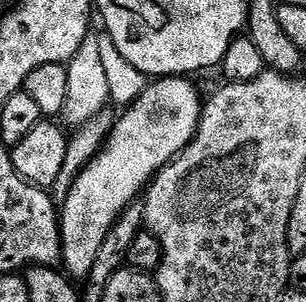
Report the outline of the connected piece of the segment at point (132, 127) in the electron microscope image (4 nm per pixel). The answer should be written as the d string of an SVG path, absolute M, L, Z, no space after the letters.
M167 76L152 81L134 104L128 105L125 112L116 117L113 129L105 145L97 157L88 164L75 178L65 203L60 205L61 218L61 259L63 268L70 277L87 278L91 274L91 266L95 266L95 258L99 258L99 250L103 246L103 238L107 238L107 230L115 226L115 222L123 214L123 210L134 203L148 189L152 179L161 169L167 167L179 153L193 140L201 121L203 96L197 93L192 79L183 76Z

